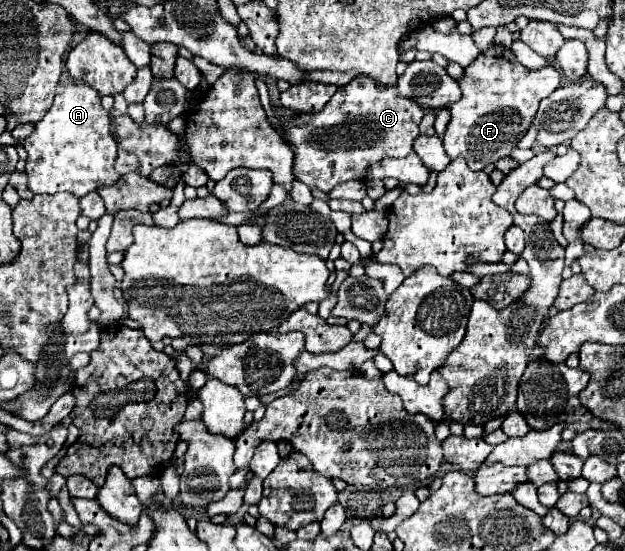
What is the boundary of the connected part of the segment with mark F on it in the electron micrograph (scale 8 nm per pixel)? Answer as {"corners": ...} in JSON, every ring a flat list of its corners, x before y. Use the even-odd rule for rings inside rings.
{"corners":[[492,46,488,52,480,52,478,58,464,68,458,86,462,98,452,106,446,106,452,118,442,138,444,150,450,158,464,156,472,170,484,170,484,166,494,164,498,158,510,156,512,148,516,148,528,132,540,100,560,86,560,74,552,64,530,70,510,56,508,48]]}

